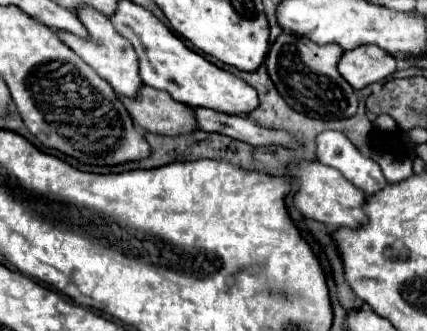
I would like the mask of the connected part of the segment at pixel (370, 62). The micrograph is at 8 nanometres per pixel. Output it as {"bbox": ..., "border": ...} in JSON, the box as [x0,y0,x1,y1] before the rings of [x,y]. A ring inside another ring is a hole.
{"bbox":[339,44,395,90],"border":[[[363,44],[343,52],[339,60],[339,74],[355,88],[361,90],[373,82],[385,80],[395,72],[395,58],[375,44]]]}

